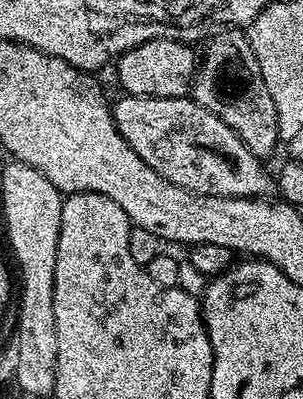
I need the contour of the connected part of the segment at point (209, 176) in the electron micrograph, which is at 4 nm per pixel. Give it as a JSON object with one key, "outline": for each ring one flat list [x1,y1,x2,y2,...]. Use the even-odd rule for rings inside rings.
{"outline":[[123,95,121,97,120,101,115,101,113,105,117,131,129,143,129,147,133,147,136,155,169,183,190,193,196,193,199,197,263,199,268,196,267,192,270,189,272,191,273,177,272,174,267,174,265,167,267,165,256,158,217,115,199,106,190,96,161,98]]}

